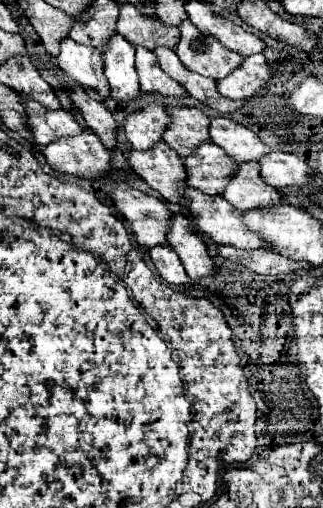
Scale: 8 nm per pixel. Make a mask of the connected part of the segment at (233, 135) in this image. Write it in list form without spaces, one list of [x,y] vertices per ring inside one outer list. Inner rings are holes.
[[[212,118],[210,122],[210,138],[214,144],[224,148],[224,152],[236,162],[258,162],[260,156],[272,152],[250,128],[242,124],[234,124],[230,118]]]

